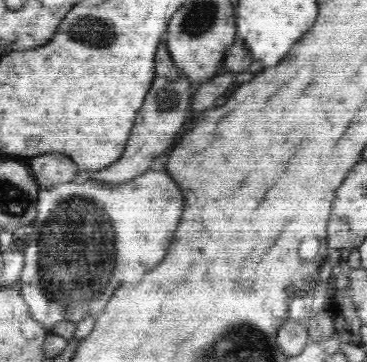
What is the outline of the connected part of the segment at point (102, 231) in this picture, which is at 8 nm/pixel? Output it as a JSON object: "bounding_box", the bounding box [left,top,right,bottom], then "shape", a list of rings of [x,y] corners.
{"bounding_box":[18,170,183,330],"shape":[[[149,170],[128,182],[123,182],[116,187],[108,186],[107,184],[96,184],[91,180],[85,181],[72,181],[65,184],[59,184],[52,187],[51,190],[40,190],[37,200],[37,220],[35,224],[29,229],[31,234],[31,242],[24,252],[24,266],[20,275],[20,282],[18,287],[20,293],[24,297],[26,304],[29,307],[31,316],[35,320],[38,320],[47,330],[51,329],[57,322],[63,322],[65,320],[78,323],[85,318],[95,318],[103,312],[103,308],[107,306],[107,302],[111,300],[111,294],[123,284],[123,282],[139,282],[143,278],[145,272],[149,272],[151,268],[155,268],[161,258],[167,254],[171,242],[173,240],[173,232],[179,224],[179,218],[181,218],[181,212],[183,212],[183,196],[181,196],[181,190],[177,188],[177,184],[167,176],[167,172],[153,172]]]}

